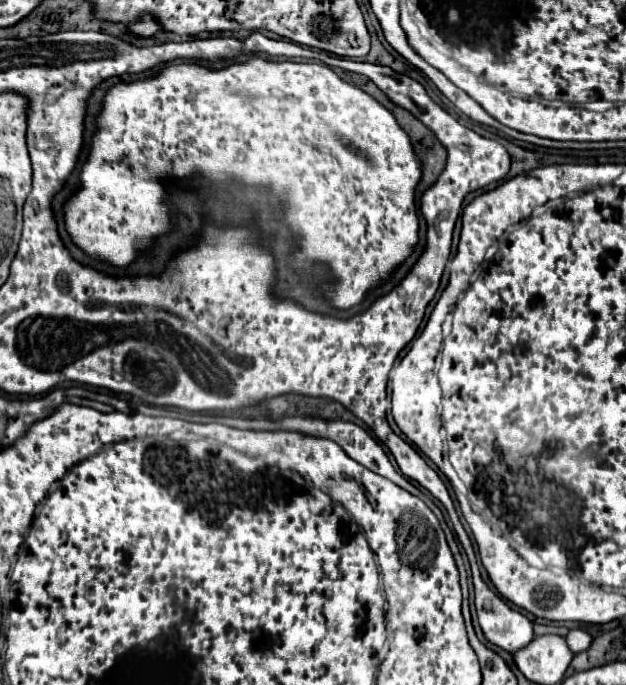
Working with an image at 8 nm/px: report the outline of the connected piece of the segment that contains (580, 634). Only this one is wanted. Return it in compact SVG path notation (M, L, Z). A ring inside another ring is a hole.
M570 630L566 636L566 644L574 654L586 650L590 646L590 642L592 642L592 636L586 634L584 630Z

